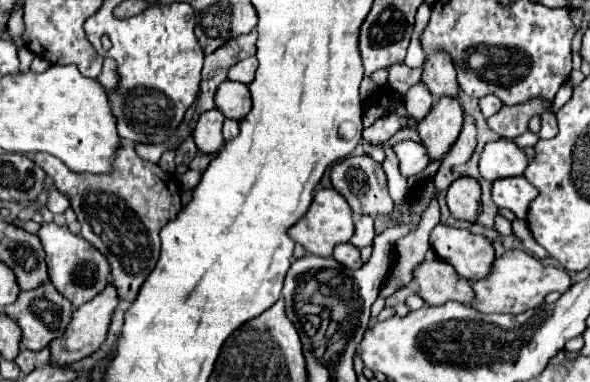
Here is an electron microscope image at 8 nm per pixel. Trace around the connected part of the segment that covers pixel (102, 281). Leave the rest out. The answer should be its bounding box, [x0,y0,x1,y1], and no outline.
[38,222,110,308]

